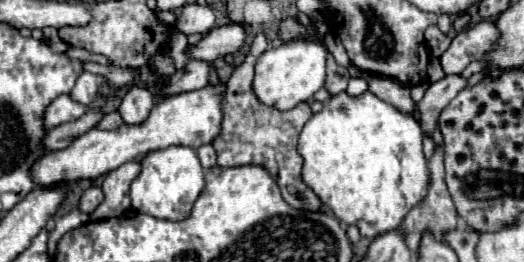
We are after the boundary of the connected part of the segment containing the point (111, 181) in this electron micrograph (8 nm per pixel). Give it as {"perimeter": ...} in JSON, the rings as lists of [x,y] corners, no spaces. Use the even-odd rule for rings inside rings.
{"perimeter":[[[132,160],[122,164],[120,168],[106,174],[102,182],[104,202],[96,208],[96,212],[90,214],[90,220],[108,220],[112,216],[120,216],[120,212],[126,212],[130,208],[130,182],[138,176],[140,162]]]}

